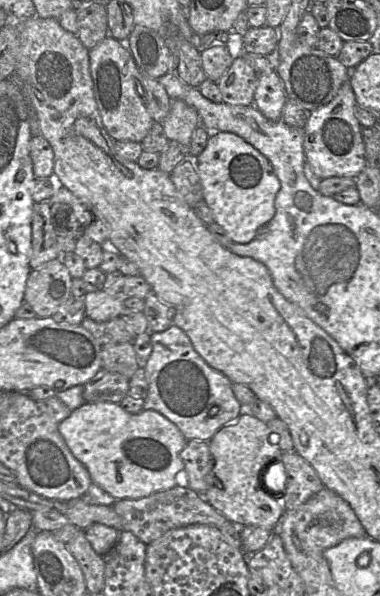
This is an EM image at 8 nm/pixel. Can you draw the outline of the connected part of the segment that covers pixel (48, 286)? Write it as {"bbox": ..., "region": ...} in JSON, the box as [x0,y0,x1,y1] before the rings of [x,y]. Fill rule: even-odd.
{"bbox":[24,258,73,317],"region":[[[61,258],[31,270],[24,301],[31,305],[37,317],[52,317],[73,295],[72,276]]]}

